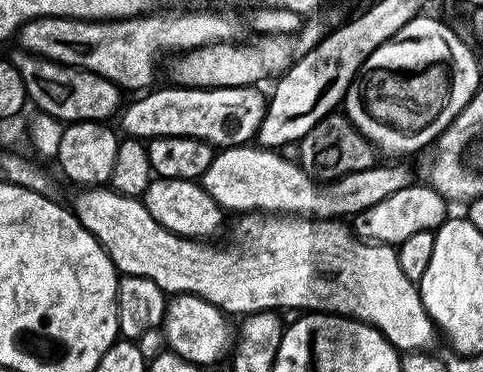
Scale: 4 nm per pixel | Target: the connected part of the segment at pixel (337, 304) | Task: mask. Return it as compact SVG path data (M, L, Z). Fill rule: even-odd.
M107 186L83 188L78 193L73 205L75 219L98 240L101 248L105 248L120 275L145 276L145 280L153 280L153 284L168 296L201 296L201 300L209 300L209 304L228 316L246 316L266 310L282 312L291 308L317 314L339 314L369 324L400 352L430 351L437 339L435 325L429 312L425 312L417 283L409 280L401 269L398 249L381 242L363 241L346 221L258 212L244 214L234 219L231 246L211 246L215 244L169 232L149 216L149 208L138 198L119 194Z

